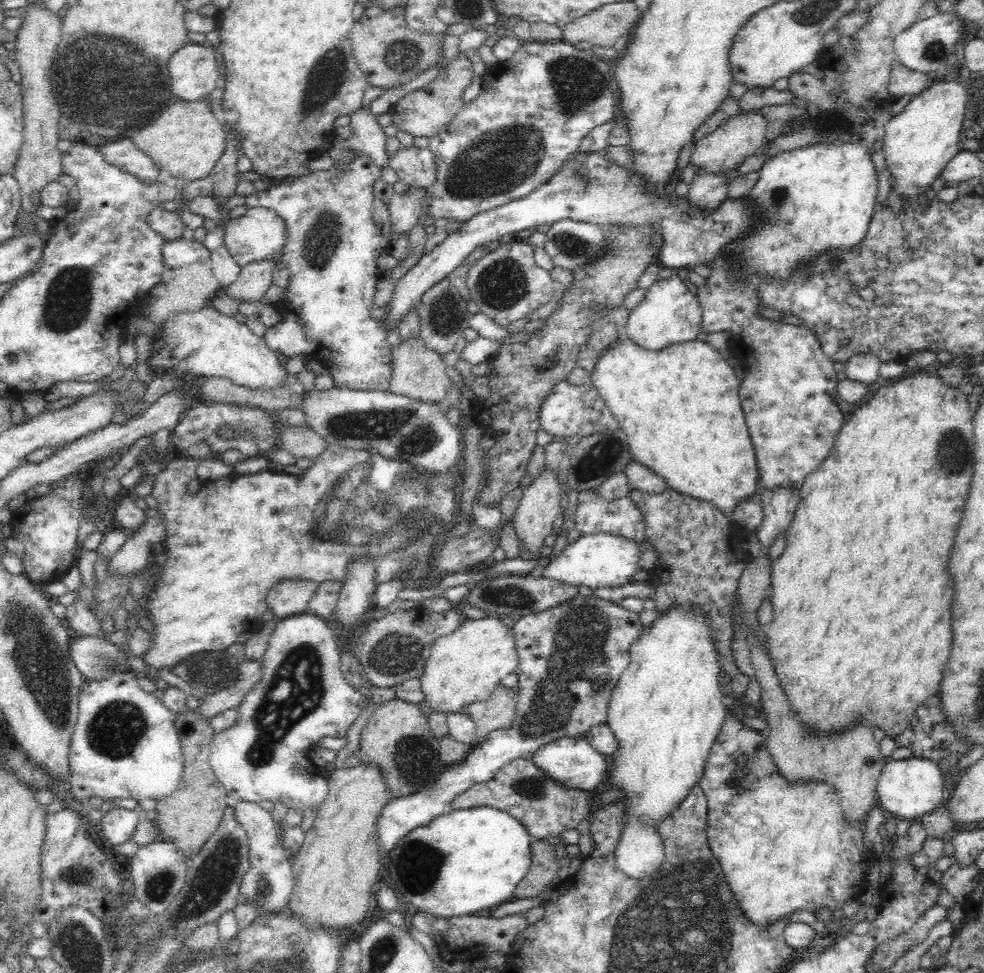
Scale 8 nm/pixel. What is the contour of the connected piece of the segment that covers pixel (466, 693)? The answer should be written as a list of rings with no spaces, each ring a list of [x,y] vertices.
[[[465,615],[454,632],[435,640],[430,658],[419,678],[424,697],[429,700],[431,708],[448,713],[458,712],[464,704],[486,700],[505,676],[515,672],[520,664],[516,635],[502,619],[491,615],[472,620]]]

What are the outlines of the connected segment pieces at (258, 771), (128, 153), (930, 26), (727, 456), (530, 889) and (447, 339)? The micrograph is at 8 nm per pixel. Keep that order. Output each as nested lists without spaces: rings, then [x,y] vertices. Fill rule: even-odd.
[[[304,611],[276,620],[268,650],[261,660],[262,680],[236,707],[236,724],[213,736],[210,767],[227,796],[257,803],[262,800],[270,800],[274,804],[281,802],[301,814],[307,808],[316,810],[328,794],[328,775],[306,758],[309,749],[324,736],[346,737],[367,698],[347,684],[341,673],[341,646],[326,620],[312,612]]]
[[[130,138],[108,140],[108,144],[98,148],[108,162],[128,172],[144,183],[158,181],[158,168]]]
[[[937,12],[934,16],[916,20],[912,26],[906,28],[895,36],[893,45],[900,62],[918,72],[934,73],[954,53],[954,46],[962,29],[961,19],[947,12]]]
[[[624,334],[616,342],[612,342],[608,348],[604,348],[604,352],[600,352],[600,356],[598,356],[598,360],[596,360],[596,364],[594,364],[591,372],[592,385],[594,385],[602,400],[604,400],[613,412],[616,421],[619,423],[619,429],[626,434],[627,443],[630,450],[632,450],[632,454],[634,454],[634,460],[645,464],[650,470],[658,472],[662,478],[667,480],[670,489],[681,492],[682,494],[688,494],[694,498],[699,498],[700,500],[710,501],[727,517],[734,510],[734,506],[736,506],[738,500],[748,498],[752,494],[759,494],[756,455],[748,427],[746,426],[742,405],[740,404],[740,380],[738,380],[734,371],[735,368],[730,366],[722,357],[722,351],[714,349],[706,340],[688,340],[688,342],[679,342],[678,344],[664,346],[660,350],[648,350],[639,346],[627,334]]]
[[[544,839],[533,840],[531,853],[531,867],[514,889],[514,899],[537,897],[546,887],[554,885],[554,878],[562,868],[555,847]]]
[[[444,277],[437,284],[432,285],[429,290],[426,290],[418,303],[419,336],[422,337],[428,348],[440,354],[454,350],[457,340],[463,337],[462,332],[470,326],[469,320],[473,314],[468,311],[468,301],[465,301],[460,294],[458,288],[448,281],[448,277]]]

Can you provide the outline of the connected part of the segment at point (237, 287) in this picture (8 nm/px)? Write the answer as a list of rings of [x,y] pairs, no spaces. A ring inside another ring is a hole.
[[[264,258],[242,265],[238,279],[224,288],[224,292],[232,298],[248,302],[265,298],[265,293],[273,284],[273,274],[278,262],[280,262],[278,258],[276,260]]]

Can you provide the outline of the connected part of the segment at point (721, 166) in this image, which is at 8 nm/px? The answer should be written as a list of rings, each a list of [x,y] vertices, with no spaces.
[[[759,108],[754,110],[740,110],[737,114],[728,116],[714,132],[701,140],[694,141],[691,146],[690,163],[696,171],[704,169],[708,173],[718,173],[736,169],[747,157],[755,152],[766,142],[767,118]]]

